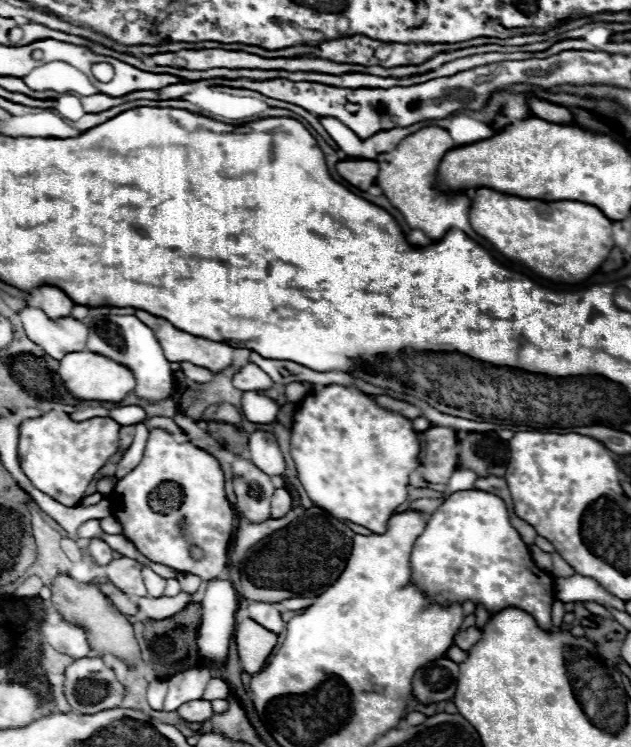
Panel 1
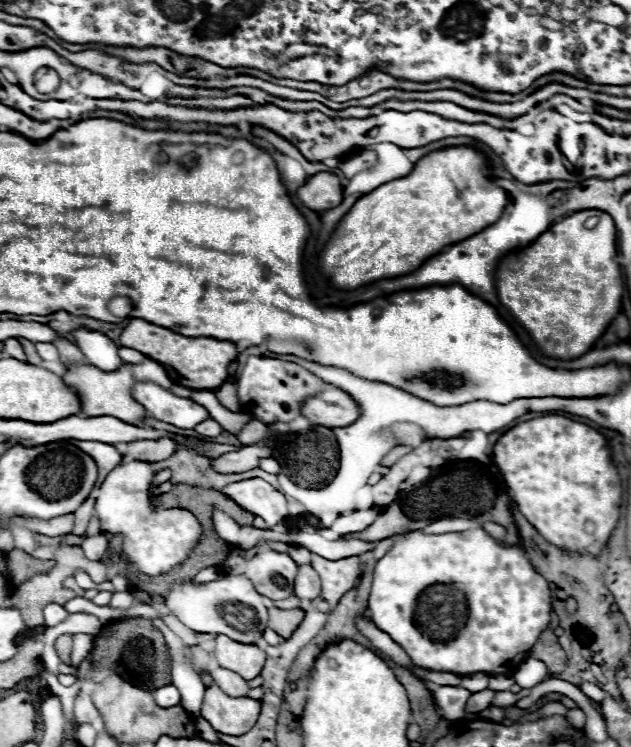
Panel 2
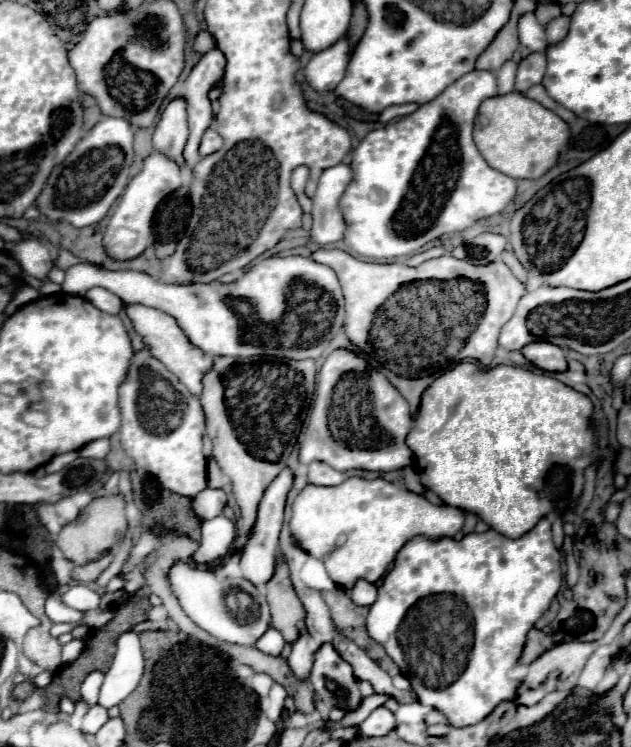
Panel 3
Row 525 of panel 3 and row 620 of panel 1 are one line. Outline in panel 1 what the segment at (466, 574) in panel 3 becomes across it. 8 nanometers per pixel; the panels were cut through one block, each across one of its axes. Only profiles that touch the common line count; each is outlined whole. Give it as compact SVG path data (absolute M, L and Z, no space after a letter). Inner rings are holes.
M462 490L448 496L428 518L424 532L418 536L412 548L410 566L412 582L416 582L432 600L444 604L472 600L484 604L490 614L514 606L532 614L540 628L552 628L552 576L534 564L528 546L510 524L504 500L492 492Z

